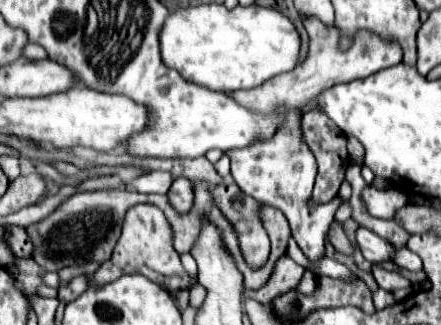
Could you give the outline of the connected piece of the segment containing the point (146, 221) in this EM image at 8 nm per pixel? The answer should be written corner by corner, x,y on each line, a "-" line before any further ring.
138,204
136,208
128,210
128,214
124,218
124,226
122,226
122,236
114,248
112,258
106,260
104,264
100,264
100,268
94,274
86,274
88,288
92,288
92,286
102,288
104,284
120,278
124,272
126,274
140,274
142,266
146,266
150,270
150,274
154,276
152,280
156,280
156,274
158,274
162,278
160,280
162,286
166,286
168,290
192,288
198,284
196,276
188,276
188,272
184,270
184,266
180,262
180,254
174,250
172,226
168,224
164,212
160,212
160,208
150,206
150,204

